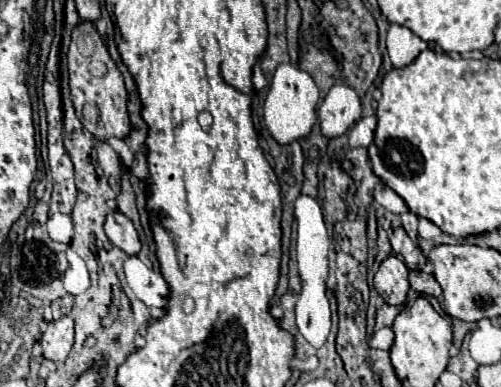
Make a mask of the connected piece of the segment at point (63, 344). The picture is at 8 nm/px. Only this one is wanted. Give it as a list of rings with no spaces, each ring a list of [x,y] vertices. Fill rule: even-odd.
[[[61,316],[59,320],[43,324],[39,344],[45,358],[53,362],[63,362],[73,346],[73,320],[69,316]]]

